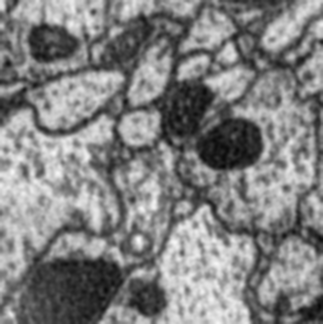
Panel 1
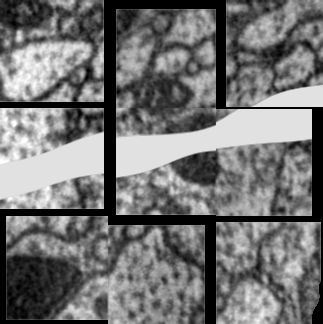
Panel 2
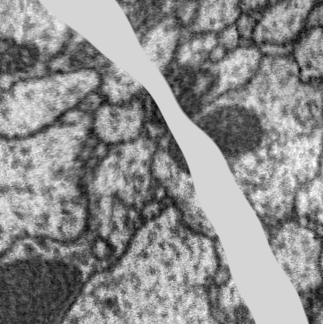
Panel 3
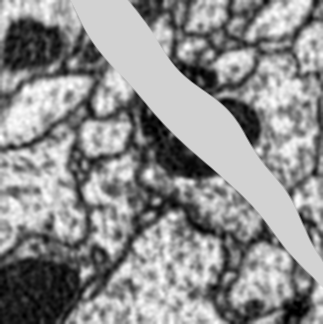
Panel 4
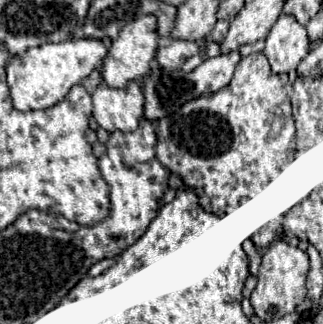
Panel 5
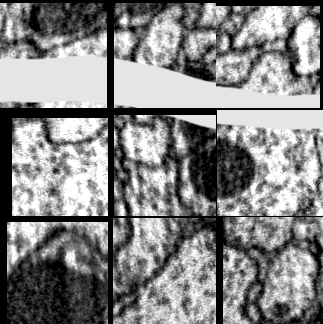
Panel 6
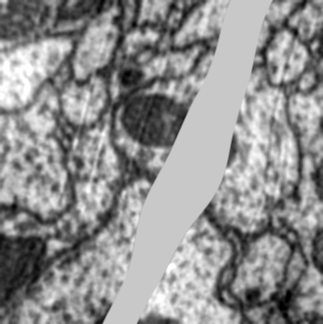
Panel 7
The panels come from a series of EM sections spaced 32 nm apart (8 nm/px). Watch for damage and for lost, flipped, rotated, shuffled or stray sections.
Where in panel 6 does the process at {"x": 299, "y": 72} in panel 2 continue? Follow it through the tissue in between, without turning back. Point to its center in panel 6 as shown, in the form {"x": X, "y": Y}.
{"x": 311, "y": 47}

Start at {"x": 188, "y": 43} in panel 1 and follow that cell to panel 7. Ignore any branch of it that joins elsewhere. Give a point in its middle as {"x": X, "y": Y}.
{"x": 157, "y": 3}

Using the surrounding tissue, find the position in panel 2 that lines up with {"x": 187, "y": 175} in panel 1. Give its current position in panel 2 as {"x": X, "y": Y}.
{"x": 160, "y": 186}

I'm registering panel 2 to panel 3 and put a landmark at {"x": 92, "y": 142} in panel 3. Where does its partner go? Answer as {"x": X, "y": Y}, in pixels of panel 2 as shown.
{"x": 77, "y": 113}

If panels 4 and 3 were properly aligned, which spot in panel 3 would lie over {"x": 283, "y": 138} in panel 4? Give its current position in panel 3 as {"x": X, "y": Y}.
{"x": 289, "y": 140}

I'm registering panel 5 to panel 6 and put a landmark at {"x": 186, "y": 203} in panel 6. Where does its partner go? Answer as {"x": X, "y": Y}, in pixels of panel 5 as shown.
{"x": 166, "y": 161}

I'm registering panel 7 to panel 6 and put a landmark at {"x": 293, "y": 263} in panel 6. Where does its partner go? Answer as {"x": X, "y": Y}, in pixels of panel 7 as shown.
{"x": 267, "y": 250}

